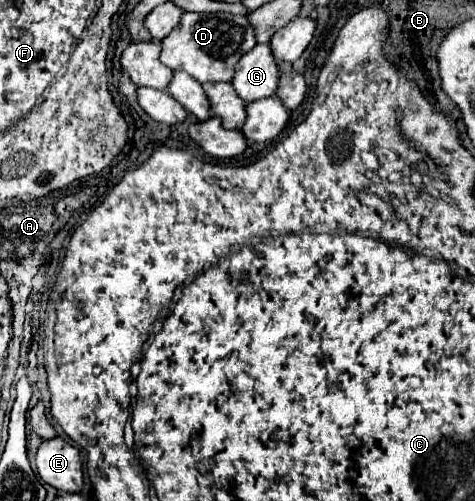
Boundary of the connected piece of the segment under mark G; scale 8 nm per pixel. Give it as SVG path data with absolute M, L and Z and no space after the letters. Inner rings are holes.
M258 43L252 51L240 57L232 85L246 103L272 97L276 93L278 65L268 43Z

